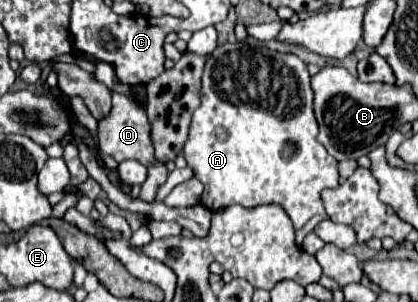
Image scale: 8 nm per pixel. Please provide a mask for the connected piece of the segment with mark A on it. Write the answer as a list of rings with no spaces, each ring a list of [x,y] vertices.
[[[247,42],[221,44],[215,48],[205,64],[201,106],[193,114],[189,140],[185,144],[187,164],[193,168],[195,178],[205,184],[201,196],[203,206],[215,212],[231,204],[245,208],[277,204],[287,212],[295,228],[303,228],[315,214],[325,214],[321,192],[335,188],[339,174],[337,160],[317,142],[319,126],[313,114],[311,94],[307,64],[295,54],[273,52],[267,46],[261,46],[259,54],[259,50]]]

